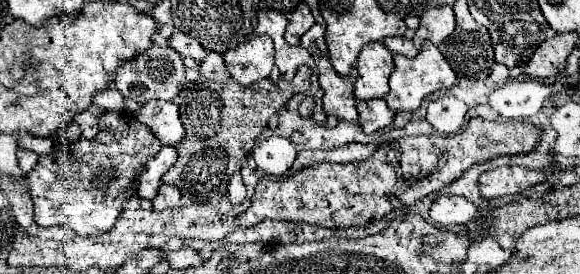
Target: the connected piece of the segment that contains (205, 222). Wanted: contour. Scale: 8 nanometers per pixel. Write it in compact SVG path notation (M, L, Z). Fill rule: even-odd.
M302 67L294 75L292 81L278 79L276 83L270 79L258 81L250 87L242 87L236 81L214 81L212 85L206 85L210 81L194 81L184 83L180 95L176 97L176 103L180 107L180 119L186 127L186 135L180 145L176 145L178 159L174 167L162 177L162 183L174 185L180 189L184 199L192 199L192 203L204 205L204 215L192 219L190 223L178 223L178 231L174 231L174 237L182 241L198 241L198 243L216 243L220 239L212 237L226 237L226 233L216 235L212 233L214 223L222 221L226 215L234 219L238 211L234 207L218 207L218 205L230 205L228 201L228 181L230 177L242 167L242 159L250 153L250 149L256 143L256 137L266 129L272 115L278 113L280 107L288 103L288 99L296 93L306 93L310 89L310 69Z

